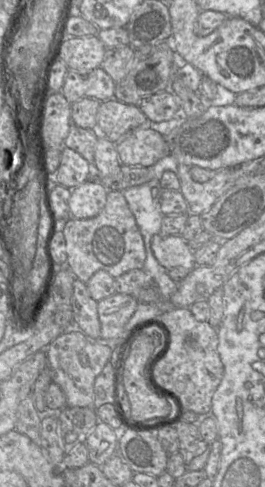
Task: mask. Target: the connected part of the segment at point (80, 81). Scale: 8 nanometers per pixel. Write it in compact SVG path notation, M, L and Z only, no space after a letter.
M101 68L80 74L69 69L60 92L72 104L82 98L94 98L100 102L114 98L116 83Z

